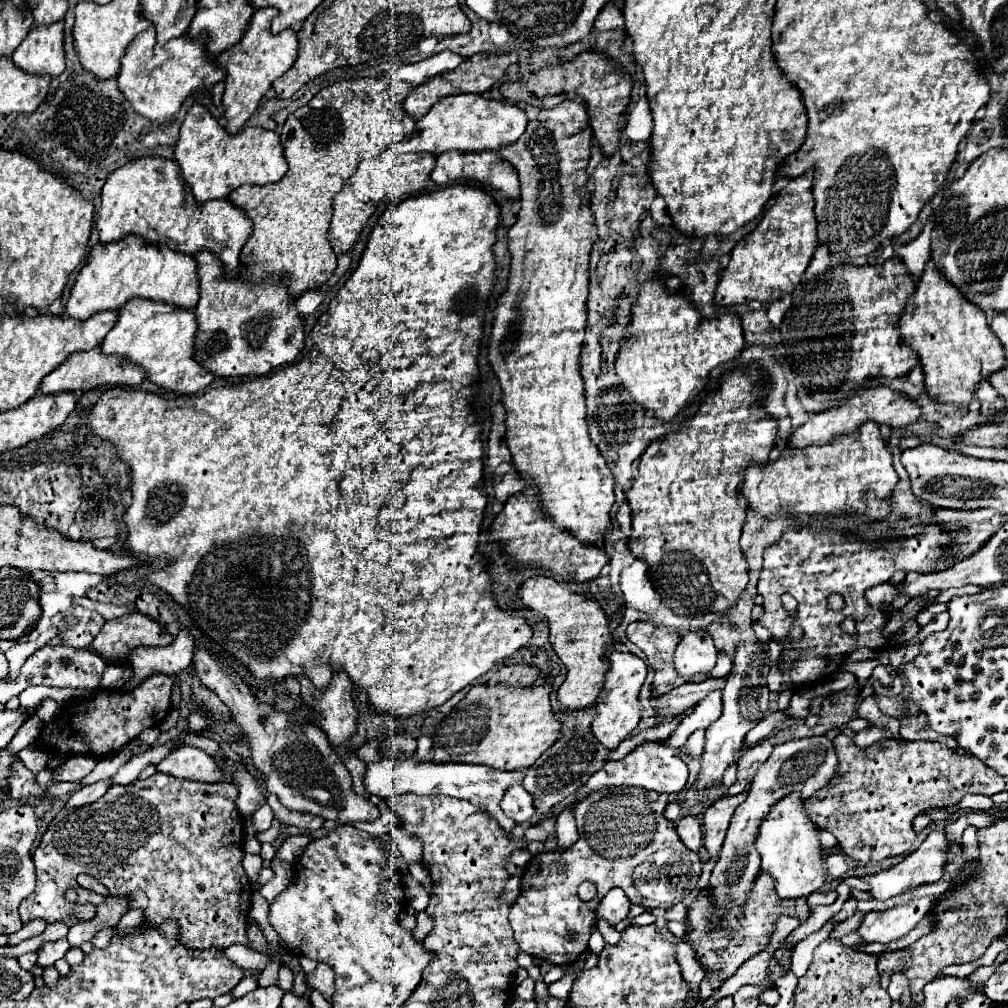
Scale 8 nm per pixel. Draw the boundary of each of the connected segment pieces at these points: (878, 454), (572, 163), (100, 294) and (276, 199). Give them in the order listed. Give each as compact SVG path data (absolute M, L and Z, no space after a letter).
M865 422L857 432L837 436L825 446L791 450L759 470L755 470L755 466L749 466L745 470L743 492L747 496L749 508L765 518L787 514L835 516L843 512L883 518L891 510L889 494L893 492L895 484L897 472L893 470L891 452L881 438L879 424Z
M583 98L575 100L565 100L553 108L543 108L539 110L535 120L529 120L525 134L507 146L499 148L499 154L515 166L519 172L519 182L521 182L521 210L517 224L509 230L509 250L511 250L511 274L509 274L509 286L507 292L499 298L497 310L495 310L495 324L493 324L493 334L489 342L489 362L493 366L493 372L503 388L503 406L507 410L507 434L505 442L511 450L513 464L519 472L519 476L525 482L537 482L539 486L539 498L543 508L547 510L547 516L555 522L565 526L569 532L575 534L581 542L601 542L603 536L611 532L611 516L609 510L615 502L613 494L613 474L605 464L605 458L601 458L601 452L597 446L593 446L589 438L589 426L587 426L587 414L585 414L585 388L583 388L583 378L579 374L579 354L583 346L583 334L585 334L585 322L587 322L587 312L585 312L585 302L587 302L587 286L589 286L589 256L591 256L591 246L597 240L597 228L595 228L595 216L591 212L591 198L587 192L587 164L591 158L591 134L593 128L589 124L589 114L587 114L587 102Z
M129 234L117 242L95 244L89 252L87 264L77 274L69 302L67 316L85 320L103 310L119 310L133 298L149 298L179 308L195 308L199 302L197 262L189 254L171 250L169 246L155 246L137 234Z
M377 76L377 78L355 78L355 80L341 80L341 82L335 82L333 86L327 86L323 90L319 90L313 100L309 104L305 104L303 108L295 110L293 114L287 116L283 128L281 128L281 142L283 142L283 148L285 148L285 158L289 162L289 170L287 174L279 180L279 182L273 182L273 184L263 184L263 186L257 186L257 184L245 184L245 186L239 186L237 190L233 190L229 194L229 200L239 206L241 210L245 210L245 214L249 216L249 220L253 222L253 234L251 238L247 240L247 244L243 246L241 250L241 256L239 256L239 270L237 270L237 276L241 280L249 280L249 282L259 282L259 280L265 280L265 278L281 278L283 284L287 284L289 288L289 294L291 296L301 296L305 290L311 290L323 282L327 282L331 276L333 276L333 270L337 268L337 256L329 244L329 224L331 224L331 204L333 204L333 196L341 190L341 186L349 180L349 176L357 170L359 162L365 160L365 158L375 158L377 154L381 154L381 150L385 150L389 144L393 142L401 142L401 140L407 140L411 134L413 134L413 128L415 128L415 120L403 110L403 100L405 96L413 90L413 84L409 82L403 82L399 80L397 76Z

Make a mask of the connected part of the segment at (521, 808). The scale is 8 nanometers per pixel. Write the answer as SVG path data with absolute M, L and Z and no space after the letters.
M513 784L501 798L501 810L515 822L527 822L533 816L535 806L531 794L521 784Z

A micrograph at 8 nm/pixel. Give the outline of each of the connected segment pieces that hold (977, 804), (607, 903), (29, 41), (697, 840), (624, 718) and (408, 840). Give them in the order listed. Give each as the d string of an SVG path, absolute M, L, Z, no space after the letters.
M967 794L961 798L959 804L955 806L949 806L947 808L949 814L955 814L955 812L971 812L971 810L979 810L979 812L985 812L985 810L991 810L993 808L993 802L989 796L981 796L981 794Z
M613 888L609 890L609 894L605 894L605 898L601 900L599 908L597 908L597 916L605 918L611 926L615 926L617 922L621 922L623 918L627 918L631 904L627 904L627 896L621 888Z
M65 20L49 26L33 26L27 38L13 52L13 62L31 74L59 76L65 70L63 22Z
M685 816L677 822L677 832L681 836L681 840L685 842L685 846L693 852L697 852L703 844L703 832L699 826L699 820L695 816Z
M613 652L611 654L611 668L605 676L603 692L595 700L595 718L591 722L591 732L595 738L609 750L615 750L639 724L641 710L639 710L639 690L647 678L647 664L629 654L629 652Z
M397 828L397 830L393 832L393 840L395 840L401 856L403 856L407 862L417 862L417 860L421 858L421 854L423 854L423 844L421 844L421 840L419 840L417 836L405 832L403 828Z

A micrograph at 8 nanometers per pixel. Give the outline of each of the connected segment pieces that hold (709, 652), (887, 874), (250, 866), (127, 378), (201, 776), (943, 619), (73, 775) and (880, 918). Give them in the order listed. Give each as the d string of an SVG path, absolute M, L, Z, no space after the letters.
M707 630L687 632L675 652L675 668L681 676L707 674L717 660L717 648Z
M933 830L933 832L927 836L927 840L925 840L913 854L909 854L909 856L903 858L901 864L897 864L897 866L893 866L893 868L889 868L889 870L883 870L883 872L879 872L879 874L861 876L861 880L865 880L865 882L871 884L871 896L873 896L875 900L889 900L889 898L893 898L893 896L899 896L899 894L903 894L903 892L913 890L915 886L919 886L919 884L923 884L923 882L937 882L937 880L943 876L943 868L945 868L947 862L949 862L949 848L951 848L953 844L959 844L959 842L949 840L943 830Z
M245 854L243 856L243 868L245 868L251 882L257 882L261 866L263 866L263 860L261 860L259 854Z
M99 346L91 348L91 350L83 350L81 354L75 352L71 356L67 356L67 360L57 366L51 374L47 374L39 386L41 392L45 394L57 394L57 392L87 392L99 386L137 386L145 380L145 370L141 366L135 366L133 362L127 362L121 356L107 356L99 350Z
M195 746L177 748L161 764L157 764L157 770L185 780L199 780L205 784L217 784L229 780L227 776L221 774L217 762Z
M947 612L935 616L931 622L921 628L923 637L927 637L934 632L939 632L939 630L945 630L945 628L947 628L947 622L949 622L949 614L947 614Z
M69 756L65 764L53 770L53 782L69 782L69 780L83 780L95 768L95 760L91 756Z
M923 896L895 904L885 912L869 912L865 914L859 934L867 942L889 944L893 940L899 940L905 934L909 934L915 928L915 924L933 910L935 900L935 896Z

